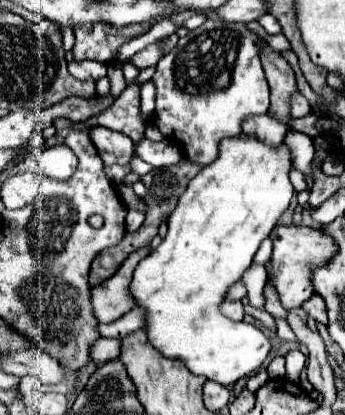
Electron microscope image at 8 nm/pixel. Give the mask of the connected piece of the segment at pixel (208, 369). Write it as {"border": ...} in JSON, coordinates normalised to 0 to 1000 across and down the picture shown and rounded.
{"border":[[[719,323],[649,333],[632,347],[632,381],[591,400],[522,472],[499,520],[487,525],[487,564],[470,588],[441,602],[429,622],[406,627],[388,651],[377,704],[400,723],[400,737],[423,747],[423,795],[435,829],[475,858],[545,877],[557,901],[597,906],[649,930],[667,930],[696,911],[742,896],[788,848],[788,819],[748,786],[730,776],[678,776],[655,766],[632,737],[643,733],[655,699],[690,680],[707,651],[730,636],[754,583],[783,569],[788,549],[829,511],[852,472],[852,453],[835,429],[841,410],[846,371],[823,342],[783,352]]]}

